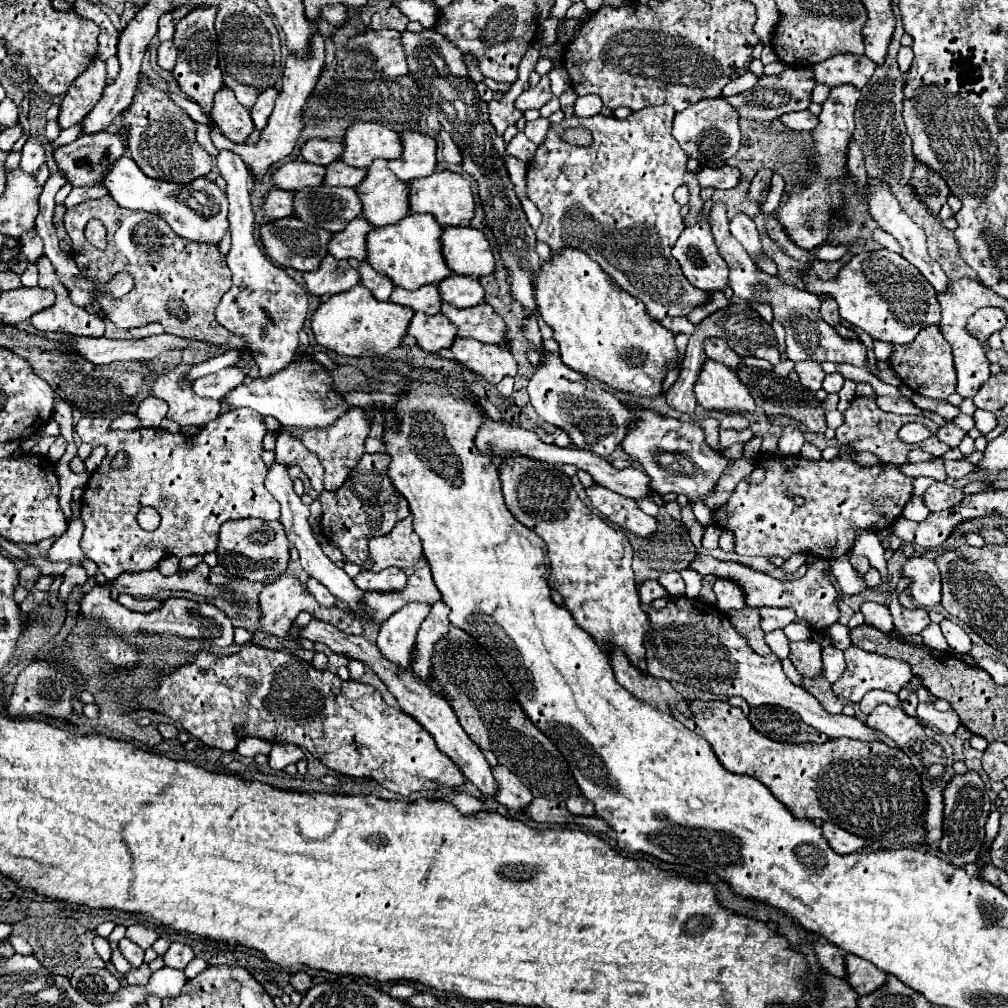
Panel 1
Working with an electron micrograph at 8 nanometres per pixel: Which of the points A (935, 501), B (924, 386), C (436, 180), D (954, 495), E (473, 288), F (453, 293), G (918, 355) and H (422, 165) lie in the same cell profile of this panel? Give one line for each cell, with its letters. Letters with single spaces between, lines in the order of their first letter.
A D
B G
C
E F
H

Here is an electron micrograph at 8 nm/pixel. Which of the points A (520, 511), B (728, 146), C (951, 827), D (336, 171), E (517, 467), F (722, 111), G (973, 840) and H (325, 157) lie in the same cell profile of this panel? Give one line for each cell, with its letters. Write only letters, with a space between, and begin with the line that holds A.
A E
B F
C G
D
H

